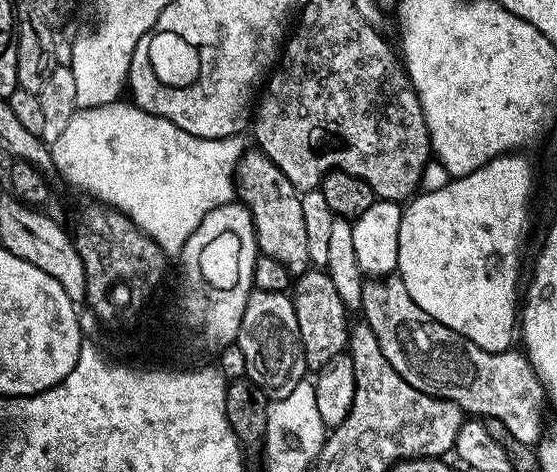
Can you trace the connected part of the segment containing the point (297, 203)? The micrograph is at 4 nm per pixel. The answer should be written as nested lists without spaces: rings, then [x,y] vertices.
[[[248,149],[237,162],[235,190],[249,210],[258,251],[266,258],[279,260],[279,264],[283,264],[291,276],[300,276],[310,269],[311,252],[307,249],[301,194],[282,170],[259,150]]]

